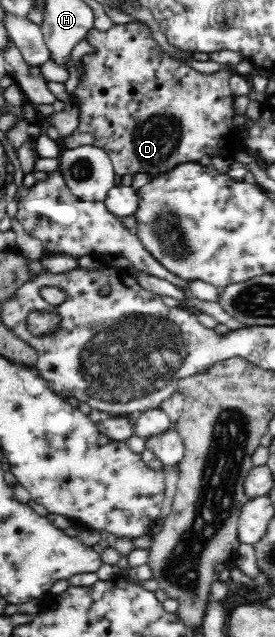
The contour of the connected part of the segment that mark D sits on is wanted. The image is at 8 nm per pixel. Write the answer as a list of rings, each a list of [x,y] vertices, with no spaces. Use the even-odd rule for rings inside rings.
[[[129,22],[126,24],[114,23],[107,31],[100,31],[93,27],[92,30],[86,33],[85,38],[88,40],[88,44],[94,48],[94,52],[85,54],[82,57],[84,71],[82,72],[82,76],[80,76],[78,86],[72,93],[76,95],[76,99],[80,103],[79,126],[70,136],[66,136],[60,140],[62,147],[68,150],[87,145],[96,146],[104,150],[111,159],[115,174],[120,175],[120,177],[126,174],[133,176],[138,173],[144,173],[148,176],[159,175],[186,162],[199,162],[203,156],[227,158],[232,154],[233,145],[243,138],[243,129],[233,124],[236,111],[234,111],[233,107],[234,96],[232,95],[232,91],[230,91],[230,83],[228,83],[230,82],[233,71],[230,69],[220,70],[212,74],[200,73],[188,64],[170,57],[161,49],[160,45],[156,43],[156,40],[152,36],[150,28],[140,22]]]

